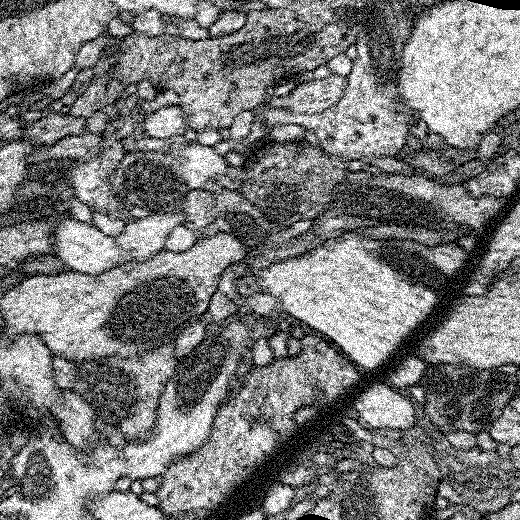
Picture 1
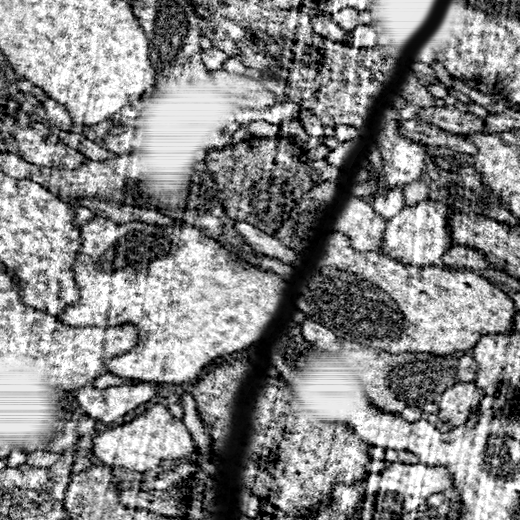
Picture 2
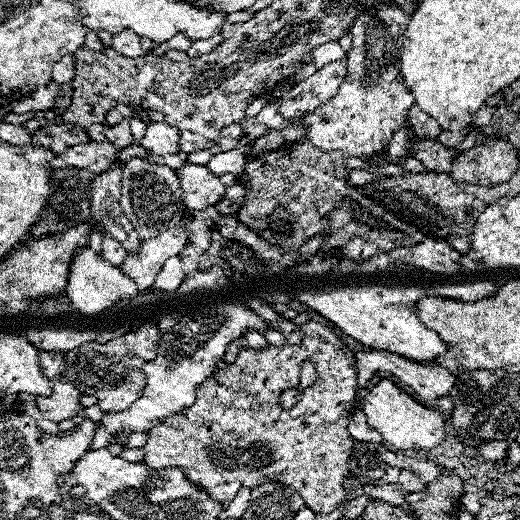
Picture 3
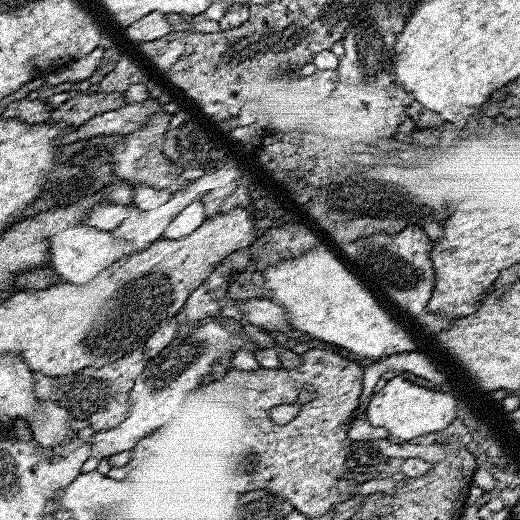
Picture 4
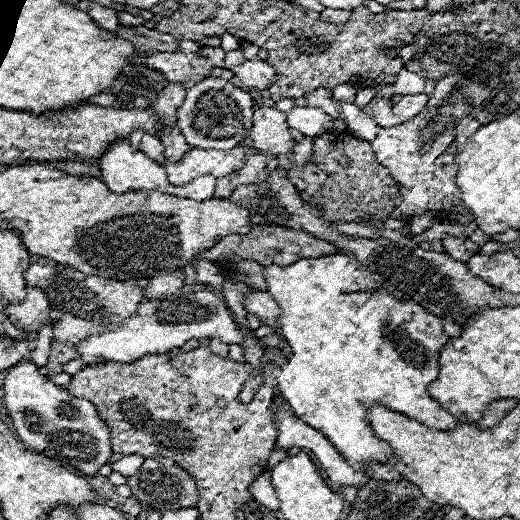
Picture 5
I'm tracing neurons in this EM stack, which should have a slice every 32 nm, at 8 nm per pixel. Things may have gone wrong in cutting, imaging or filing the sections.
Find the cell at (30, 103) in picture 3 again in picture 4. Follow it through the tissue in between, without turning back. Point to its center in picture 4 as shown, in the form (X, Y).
(86, 65)

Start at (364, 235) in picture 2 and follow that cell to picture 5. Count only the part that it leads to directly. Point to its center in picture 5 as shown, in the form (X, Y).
(218, 164)

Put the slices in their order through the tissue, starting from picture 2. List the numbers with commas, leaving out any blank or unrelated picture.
2, 1, 4, 3, 5

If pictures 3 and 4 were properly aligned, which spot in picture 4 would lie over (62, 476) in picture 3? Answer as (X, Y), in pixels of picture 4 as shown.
(55, 504)

